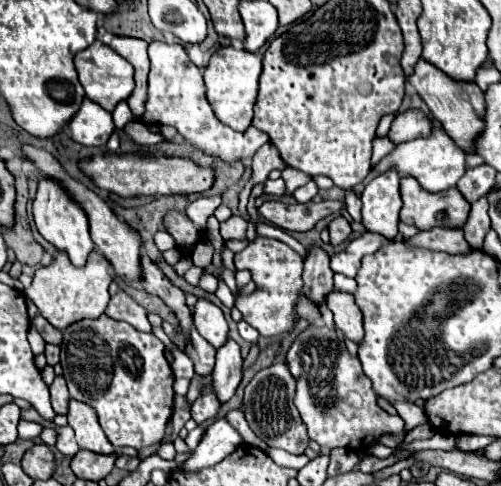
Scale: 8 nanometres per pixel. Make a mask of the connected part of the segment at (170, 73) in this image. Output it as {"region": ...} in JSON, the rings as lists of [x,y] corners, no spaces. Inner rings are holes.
{"region":[[[152,42],[148,46],[148,54],[150,54],[150,82],[146,114],[142,118],[146,124],[174,126],[184,136],[186,142],[230,164],[238,160],[250,162],[254,152],[270,140],[266,132],[254,126],[250,126],[246,132],[236,132],[216,118],[212,106],[206,100],[206,90],[198,86],[198,80],[202,80],[202,72],[190,62],[186,50],[180,44]]]}

